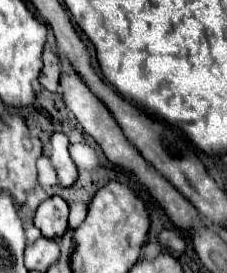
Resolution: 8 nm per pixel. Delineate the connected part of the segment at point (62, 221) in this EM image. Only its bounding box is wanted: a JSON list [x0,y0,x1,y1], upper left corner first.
[34,197,70,239]

